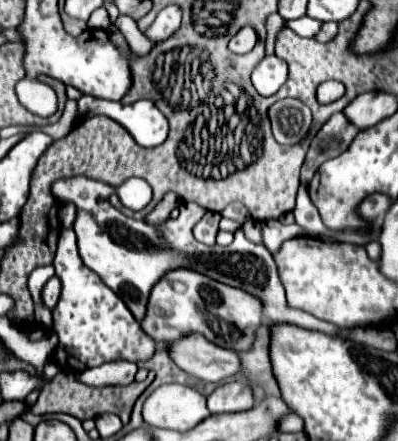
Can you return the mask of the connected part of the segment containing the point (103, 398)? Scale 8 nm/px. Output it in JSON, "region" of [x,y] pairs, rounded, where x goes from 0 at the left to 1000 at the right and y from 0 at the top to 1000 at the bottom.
{"region":[[[374,841],[369,859],[344,868],[324,868],[324,873],[274,873],[274,878],[229,878],[229,873],[214,873],[204,868],[183,846],[148,846],[123,873],[108,878],[108,887],[98,891],[98,905],[93,914],[78,923],[78,937],[88,941],[113,941],[113,937],[173,937],[173,941],[188,941],[193,950],[214,955],[214,950],[239,950],[244,941],[254,937],[289,937],[309,964],[324,959],[324,946],[329,946],[329,927],[344,909],[344,900],[379,873],[389,855],[389,841]]]}

